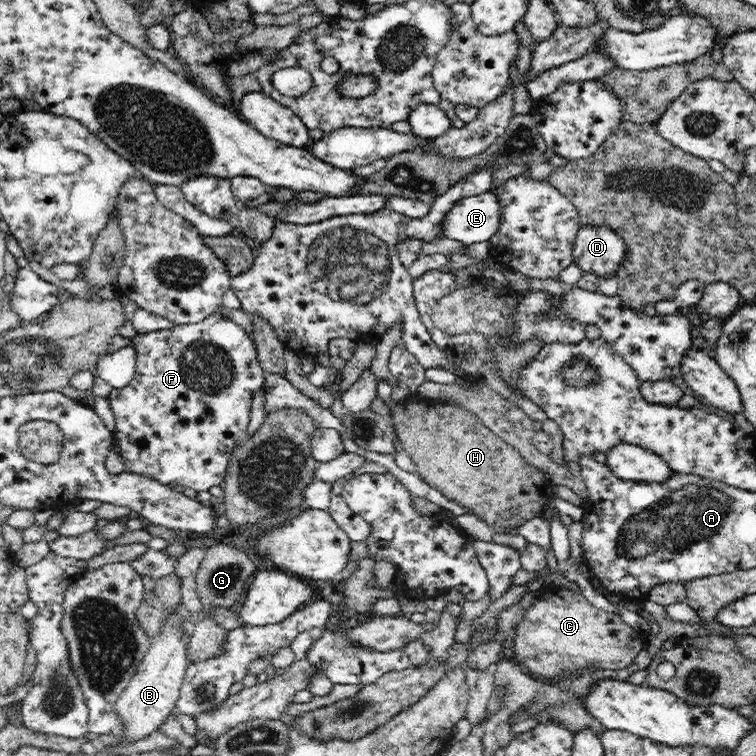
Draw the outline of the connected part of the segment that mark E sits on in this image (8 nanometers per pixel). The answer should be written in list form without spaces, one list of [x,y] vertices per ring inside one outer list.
[[[492,190],[458,201],[445,217],[445,236],[469,245],[489,242],[501,226],[502,202]]]

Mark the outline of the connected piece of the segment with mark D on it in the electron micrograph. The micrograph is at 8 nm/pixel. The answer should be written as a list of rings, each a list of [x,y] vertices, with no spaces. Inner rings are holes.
[[[609,226],[579,227],[572,246],[574,263],[583,272],[592,272],[599,277],[615,276],[626,253],[629,249],[625,239]]]

